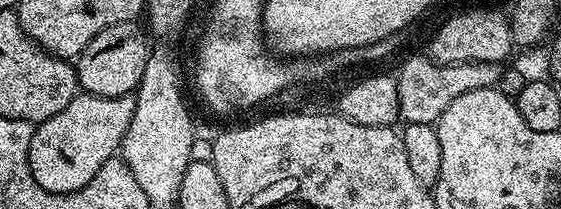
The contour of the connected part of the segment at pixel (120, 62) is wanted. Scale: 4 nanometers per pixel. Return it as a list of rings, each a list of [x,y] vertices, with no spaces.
[[[131,21],[103,28],[103,32],[99,32],[99,36],[95,36],[81,57],[76,59],[77,84],[84,93],[118,98],[133,94],[140,86],[151,47],[145,43],[145,34],[137,25],[136,21]]]

